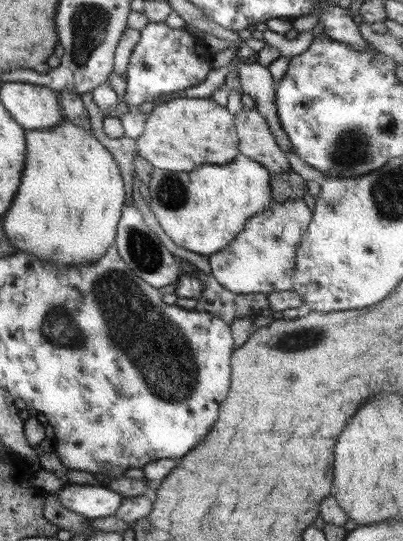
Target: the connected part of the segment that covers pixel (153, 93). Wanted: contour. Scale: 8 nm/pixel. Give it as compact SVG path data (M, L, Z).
M149 22L140 29L140 41L133 48L125 73L127 92L121 98L132 108L148 107L160 95L183 91L205 81L211 71L207 57L197 55L196 36L185 29L173 29L165 22Z

